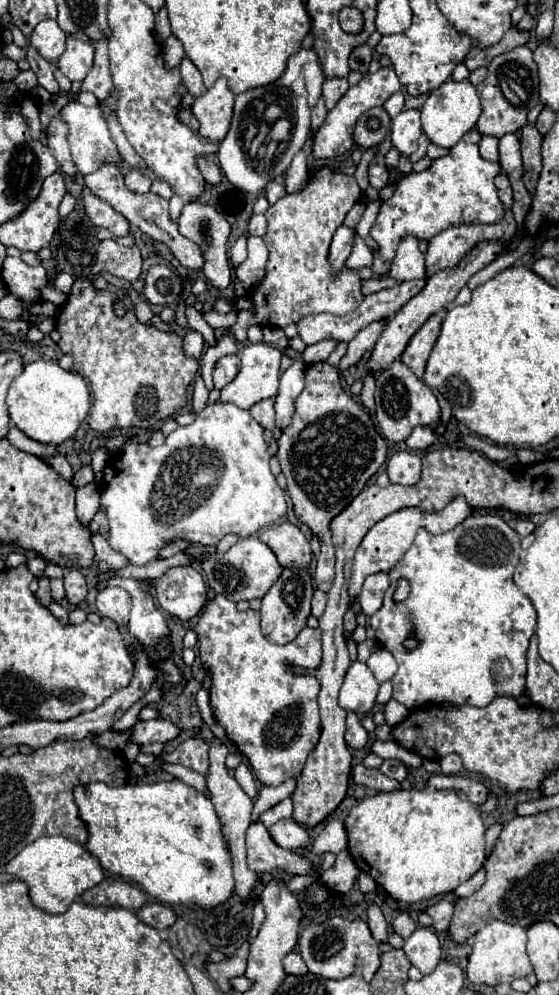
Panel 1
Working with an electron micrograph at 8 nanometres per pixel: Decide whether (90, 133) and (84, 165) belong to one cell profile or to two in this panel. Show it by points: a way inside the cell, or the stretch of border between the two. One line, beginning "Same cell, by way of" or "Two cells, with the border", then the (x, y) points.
Same cell, by way of (85, 149)

